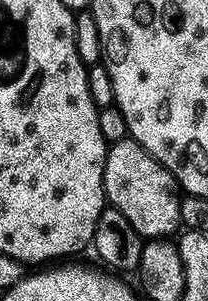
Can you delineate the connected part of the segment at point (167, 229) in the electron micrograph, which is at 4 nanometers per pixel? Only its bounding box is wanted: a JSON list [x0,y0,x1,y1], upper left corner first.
[103,139,181,239]

